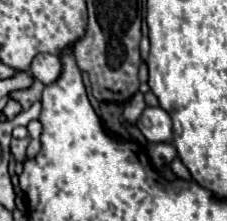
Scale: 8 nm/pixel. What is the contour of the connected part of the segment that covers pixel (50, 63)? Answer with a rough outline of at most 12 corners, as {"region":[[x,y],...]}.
{"region":[[39,54],[31,74],[45,86],[53,84],[63,70],[61,58]]}

